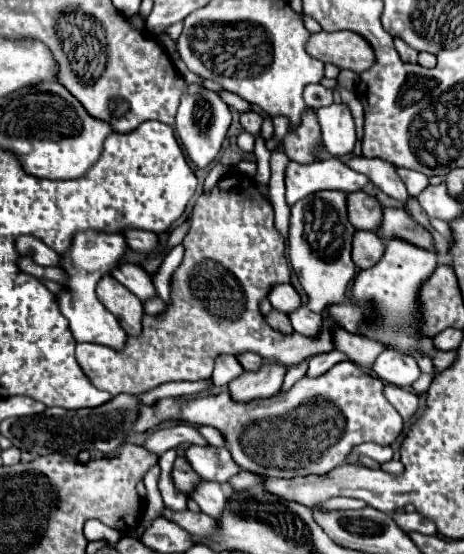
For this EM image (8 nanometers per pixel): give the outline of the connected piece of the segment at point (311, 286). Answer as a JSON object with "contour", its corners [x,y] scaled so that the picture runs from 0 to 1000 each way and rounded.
{"contour":[[[683,345],[653,356],[627,374],[623,413],[623,475],[640,493],[675,565],[692,565],[705,547],[739,547],[748,518],[765,500],[765,475],[756,468],[765,410],[748,392],[748,348],[739,345]]]}

